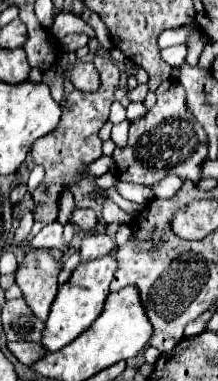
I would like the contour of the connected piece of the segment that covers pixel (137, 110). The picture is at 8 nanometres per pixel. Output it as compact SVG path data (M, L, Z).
M131 102L126 108L127 119L130 122L144 117L147 113L147 109L141 102Z

